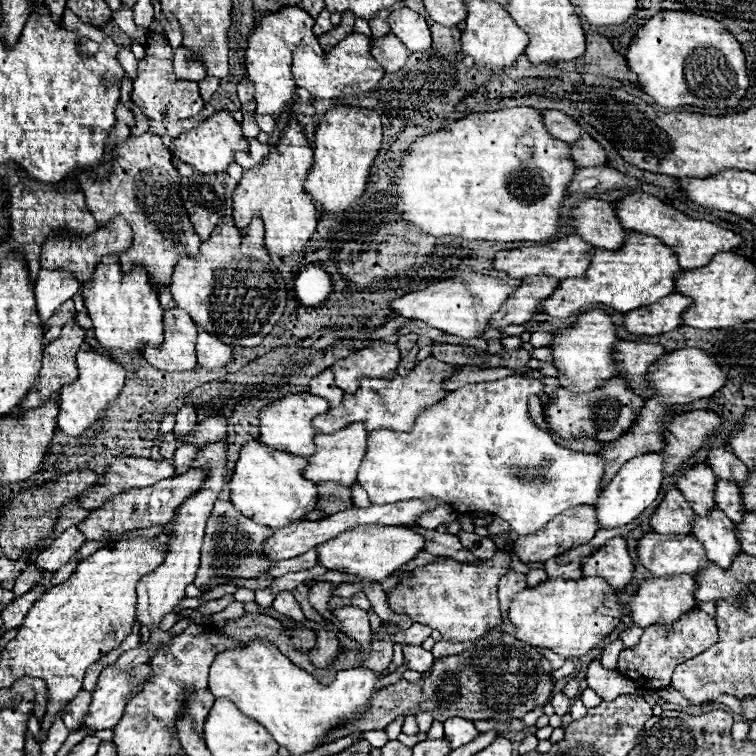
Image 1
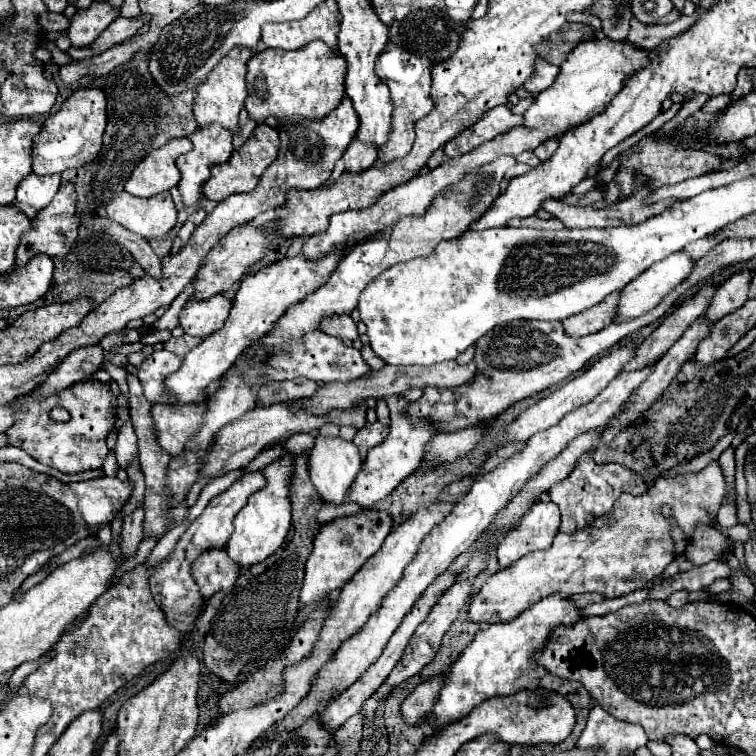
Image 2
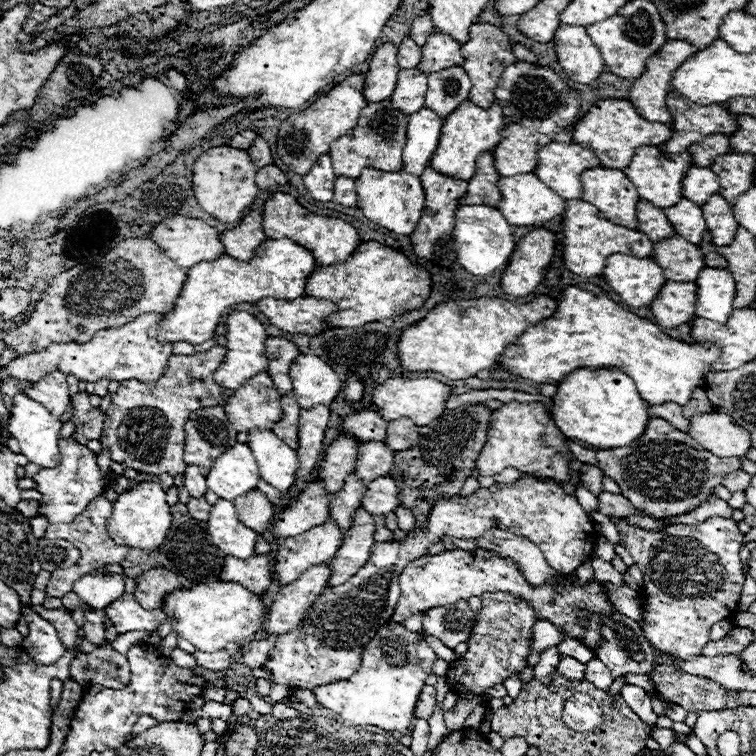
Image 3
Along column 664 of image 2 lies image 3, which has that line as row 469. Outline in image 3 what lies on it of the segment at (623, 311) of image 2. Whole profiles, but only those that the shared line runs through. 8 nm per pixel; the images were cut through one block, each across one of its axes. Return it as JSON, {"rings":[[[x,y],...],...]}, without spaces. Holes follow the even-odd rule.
{"rings":[[[252,430],[248,432],[248,446],[258,464],[260,478],[284,492],[296,482],[298,456],[296,450],[286,446],[272,430]]]}

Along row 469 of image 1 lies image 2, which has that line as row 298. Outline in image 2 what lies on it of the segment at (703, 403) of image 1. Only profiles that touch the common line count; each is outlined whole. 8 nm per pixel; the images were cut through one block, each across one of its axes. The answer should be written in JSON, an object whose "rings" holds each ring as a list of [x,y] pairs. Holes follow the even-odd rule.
{"rings":[[[620,290],[616,294],[610,294],[600,302],[600,306],[592,306],[592,310],[584,310],[584,314],[576,314],[574,318],[566,318],[562,324],[568,330],[570,336],[584,336],[602,330],[604,326],[612,324],[618,314],[618,300]]]}

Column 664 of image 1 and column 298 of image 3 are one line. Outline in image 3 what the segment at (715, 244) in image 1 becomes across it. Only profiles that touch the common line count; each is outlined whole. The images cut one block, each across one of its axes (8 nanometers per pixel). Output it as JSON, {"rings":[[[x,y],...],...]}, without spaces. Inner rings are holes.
{"rings":[[[276,192],[272,198],[268,198],[264,202],[262,230],[264,230],[266,238],[270,238],[270,240],[290,238],[296,244],[304,246],[306,250],[312,252],[318,266],[332,266],[332,264],[344,262],[356,250],[356,246],[362,242],[352,224],[338,220],[338,218],[316,216],[316,214],[304,210],[290,194],[282,194],[282,192]]]}

